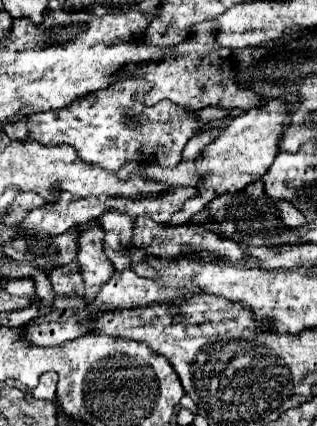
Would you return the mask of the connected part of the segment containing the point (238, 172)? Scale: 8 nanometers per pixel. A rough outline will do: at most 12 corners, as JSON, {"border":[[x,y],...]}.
{"border":[[283,100],[227,122],[195,158],[197,196],[163,228],[261,178],[281,130]]}

